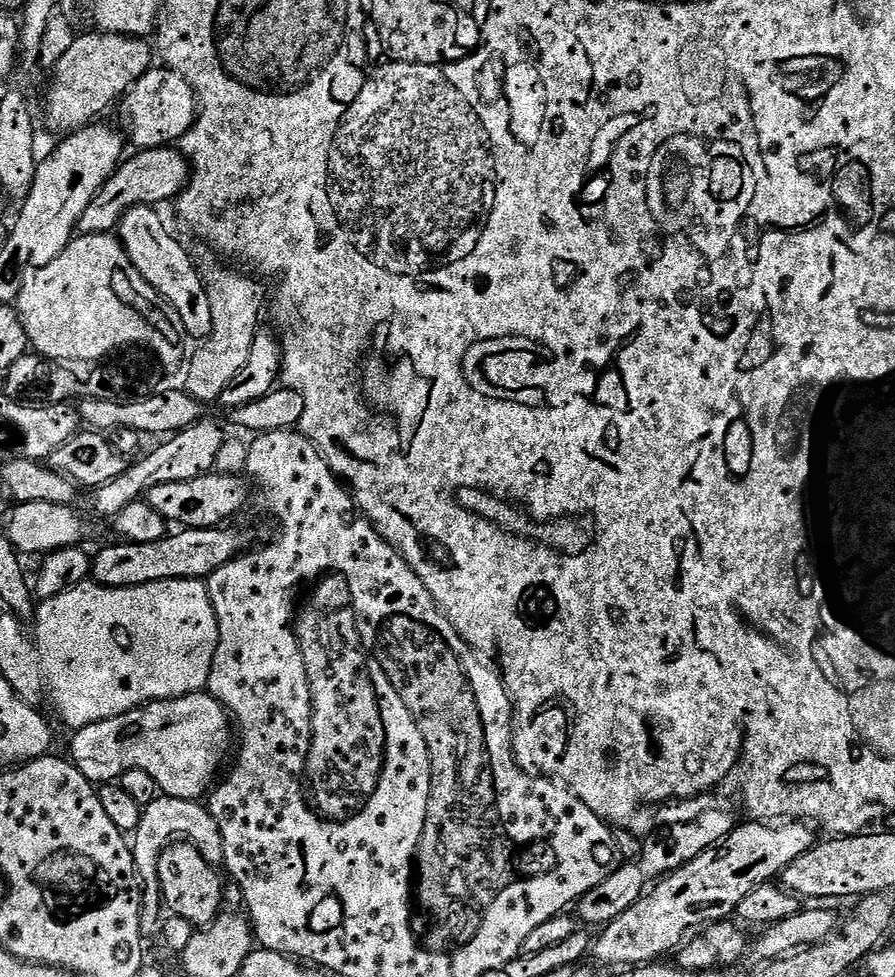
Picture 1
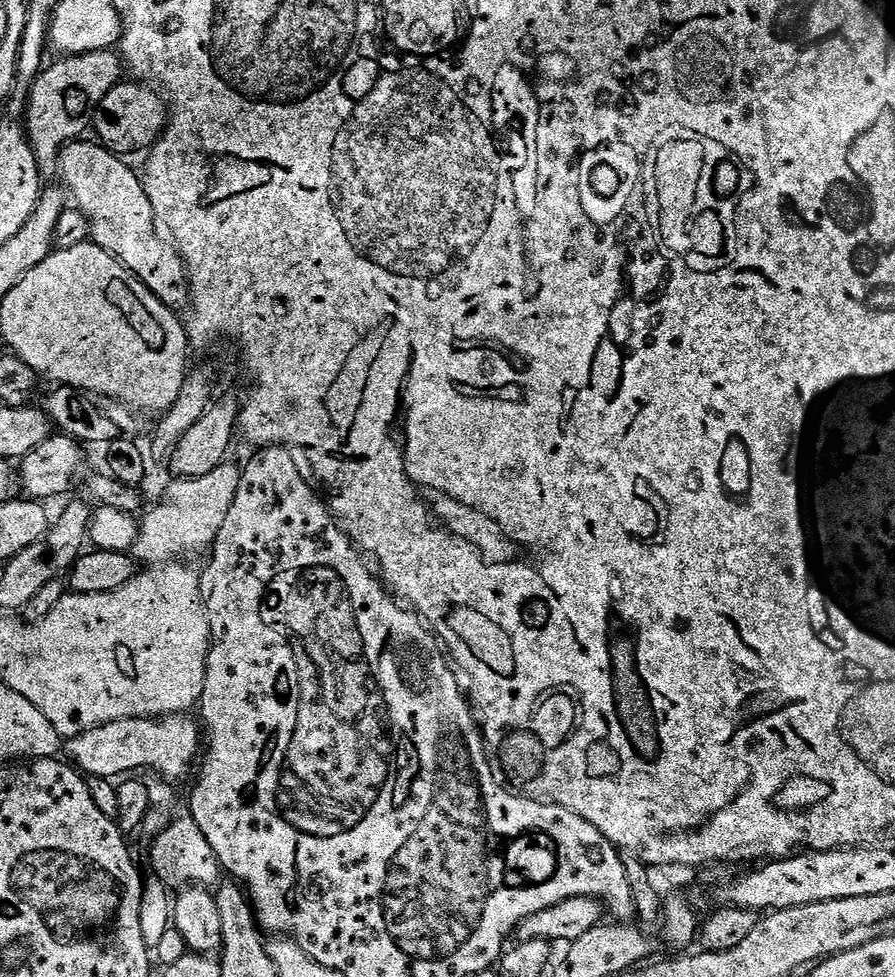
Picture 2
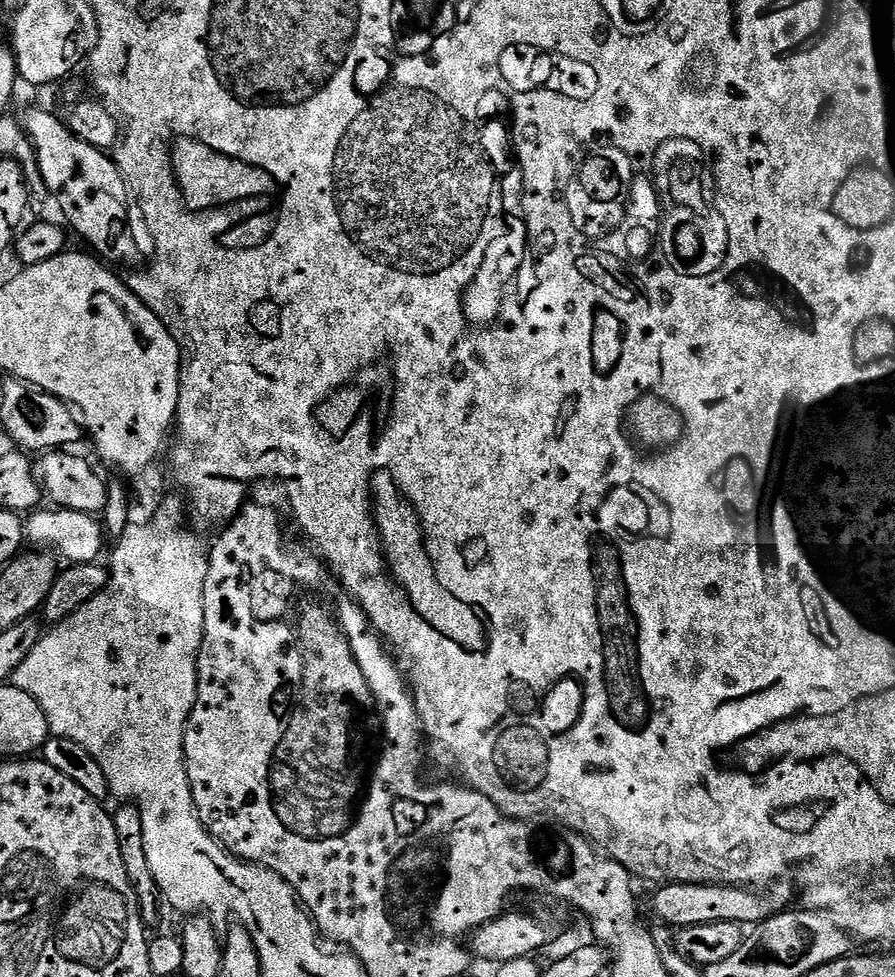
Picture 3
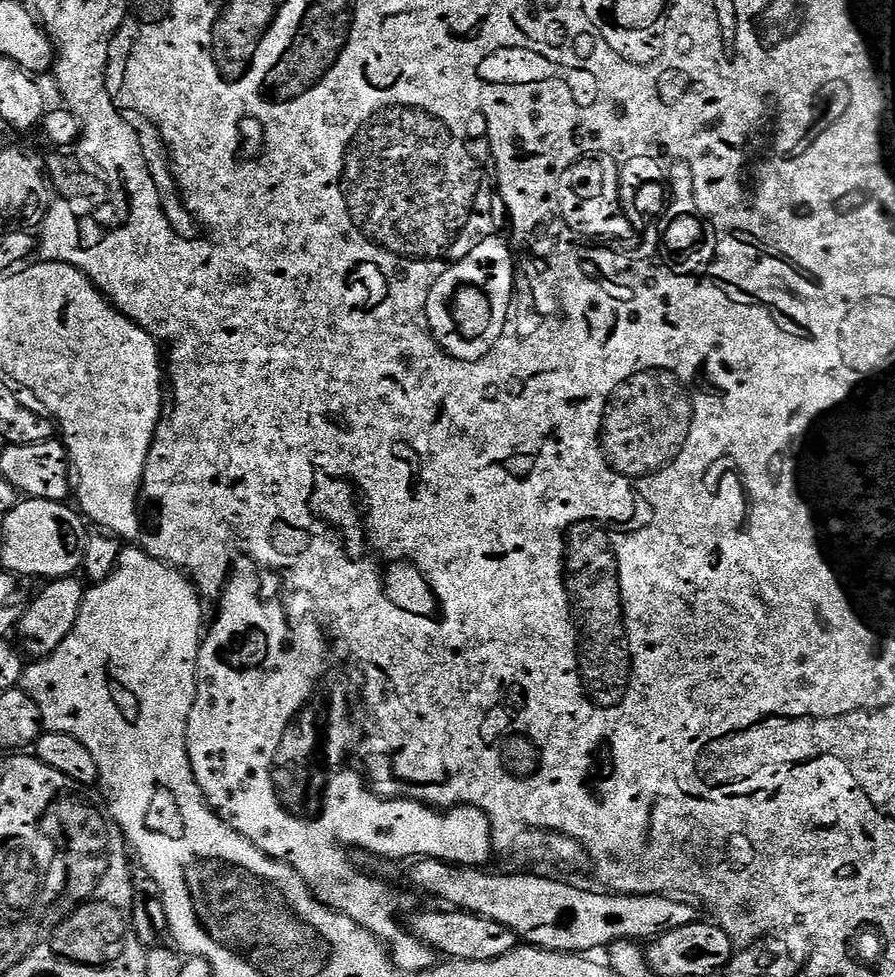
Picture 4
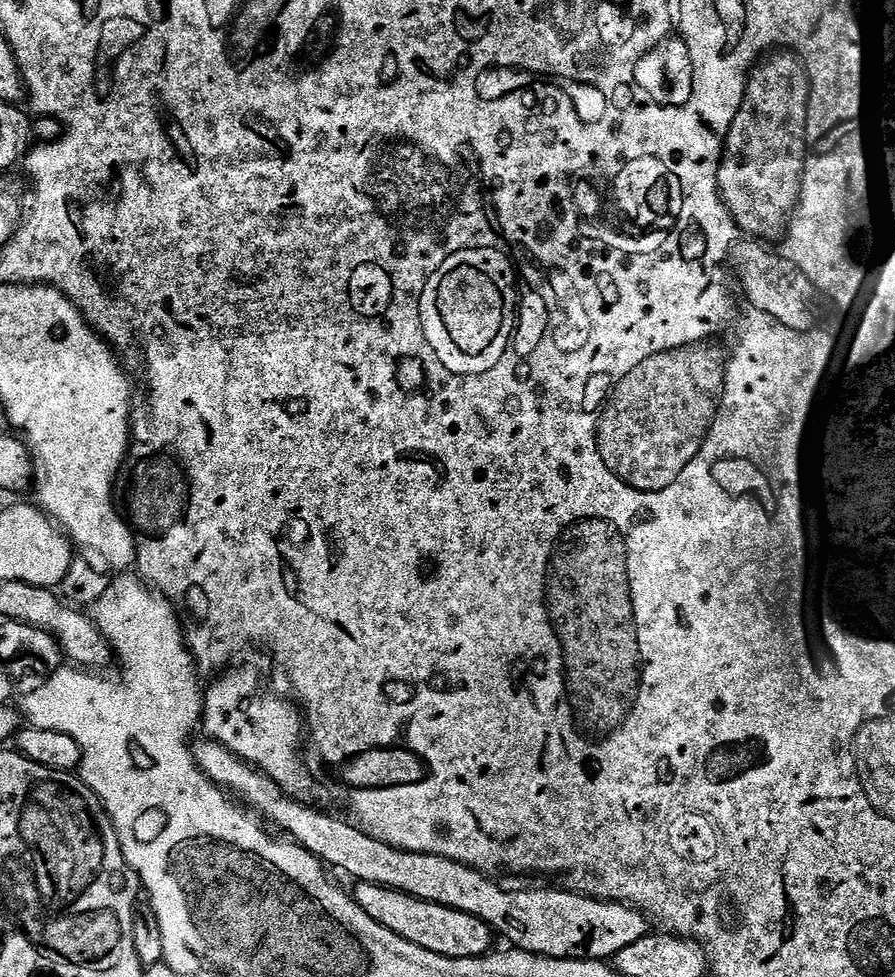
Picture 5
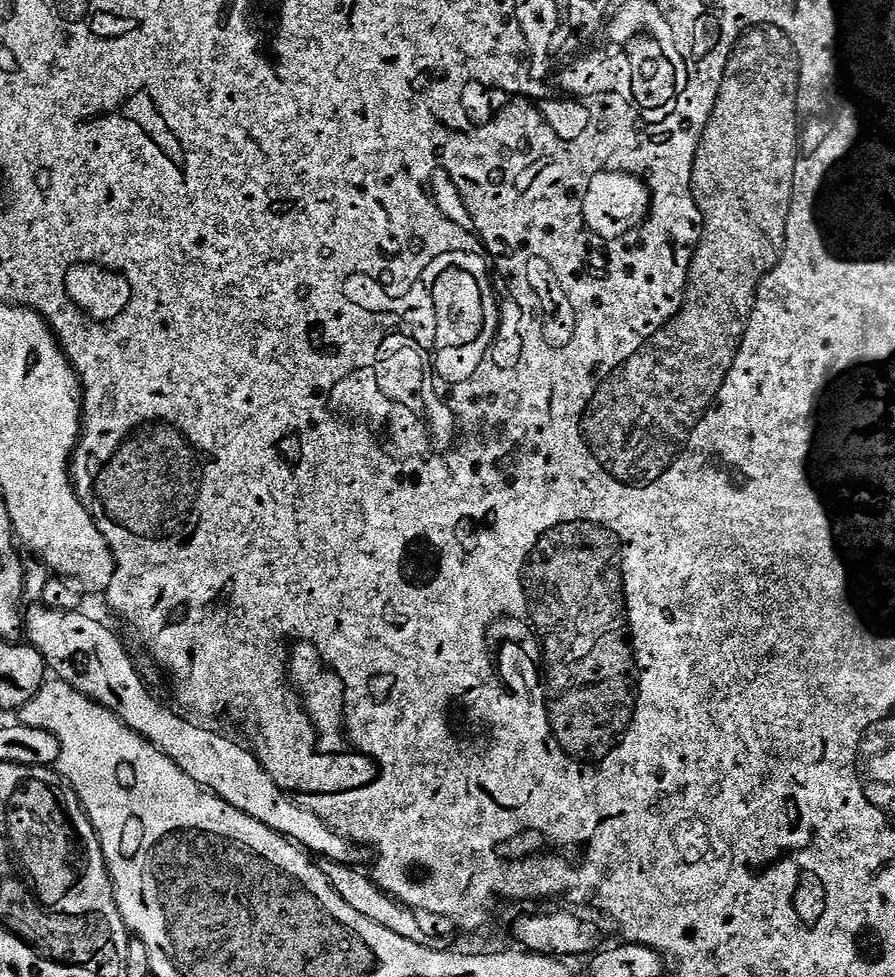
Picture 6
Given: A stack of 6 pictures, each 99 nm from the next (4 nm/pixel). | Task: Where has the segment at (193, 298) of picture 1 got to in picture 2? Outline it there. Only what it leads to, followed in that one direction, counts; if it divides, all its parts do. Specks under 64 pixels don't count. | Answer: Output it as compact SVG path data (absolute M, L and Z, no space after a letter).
M71 142L60 149L59 179L64 180L63 187L70 193L71 203L90 221L91 243L102 246L102 250L129 268L167 308L187 309L188 269L179 252L158 231L156 215L137 169L135 172L128 162L99 142L82 143Z

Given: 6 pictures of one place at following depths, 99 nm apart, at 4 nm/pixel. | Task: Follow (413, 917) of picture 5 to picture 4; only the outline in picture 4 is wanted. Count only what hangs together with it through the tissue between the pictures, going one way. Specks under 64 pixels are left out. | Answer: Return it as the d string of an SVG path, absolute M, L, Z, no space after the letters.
M444 910L448 912L420 912L410 923L410 931L421 942L427 944L433 953L442 955L448 960L493 960L510 954L518 946L518 938L506 926L502 926L493 920L487 920L481 916L475 916L473 912L459 910Z

